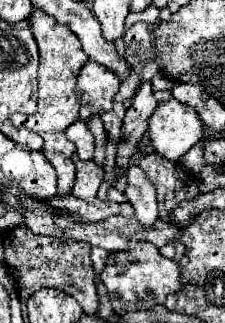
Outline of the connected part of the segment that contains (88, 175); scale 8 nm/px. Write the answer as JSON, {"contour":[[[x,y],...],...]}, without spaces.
{"contour":[[[77,155],[73,157],[73,163],[77,167],[77,179],[71,187],[71,193],[83,201],[93,201],[103,181],[103,169],[97,167],[93,161],[81,161]]]}

